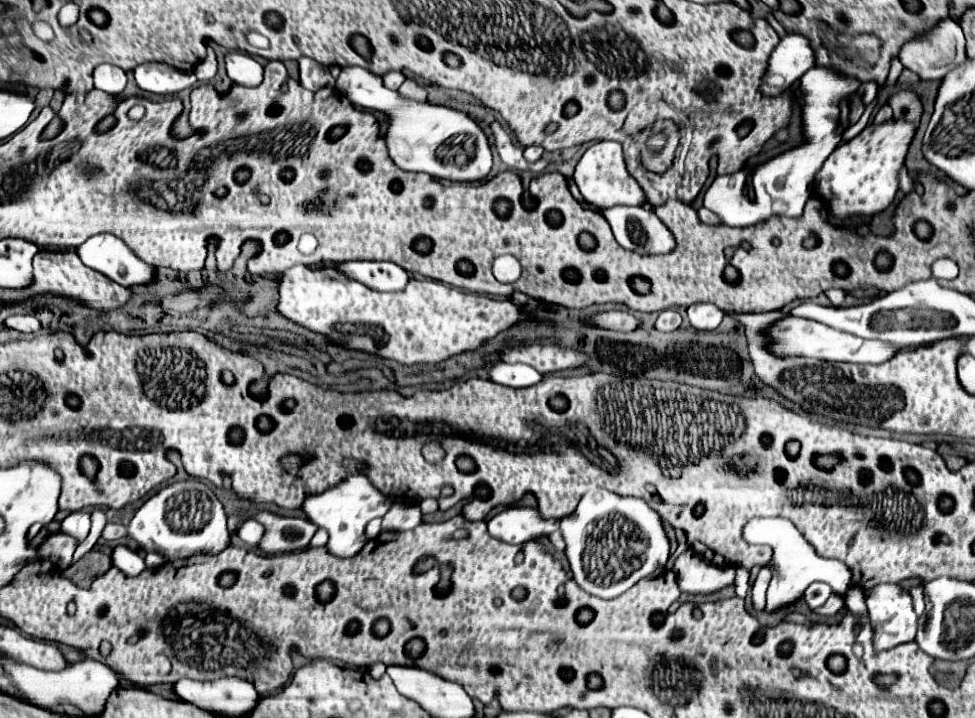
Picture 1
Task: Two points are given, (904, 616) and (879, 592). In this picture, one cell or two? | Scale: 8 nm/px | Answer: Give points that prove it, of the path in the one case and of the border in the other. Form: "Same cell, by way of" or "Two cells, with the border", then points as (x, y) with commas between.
Same cell, by way of (898, 608)

